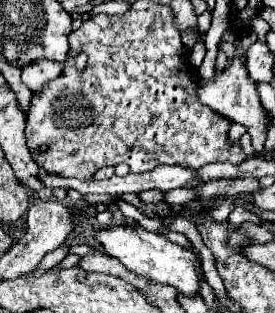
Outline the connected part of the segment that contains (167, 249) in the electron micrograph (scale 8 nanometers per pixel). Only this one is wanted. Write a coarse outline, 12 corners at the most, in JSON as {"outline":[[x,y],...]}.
{"outline":[[139,225],[99,229],[95,241],[125,269],[199,289],[195,255]]}

